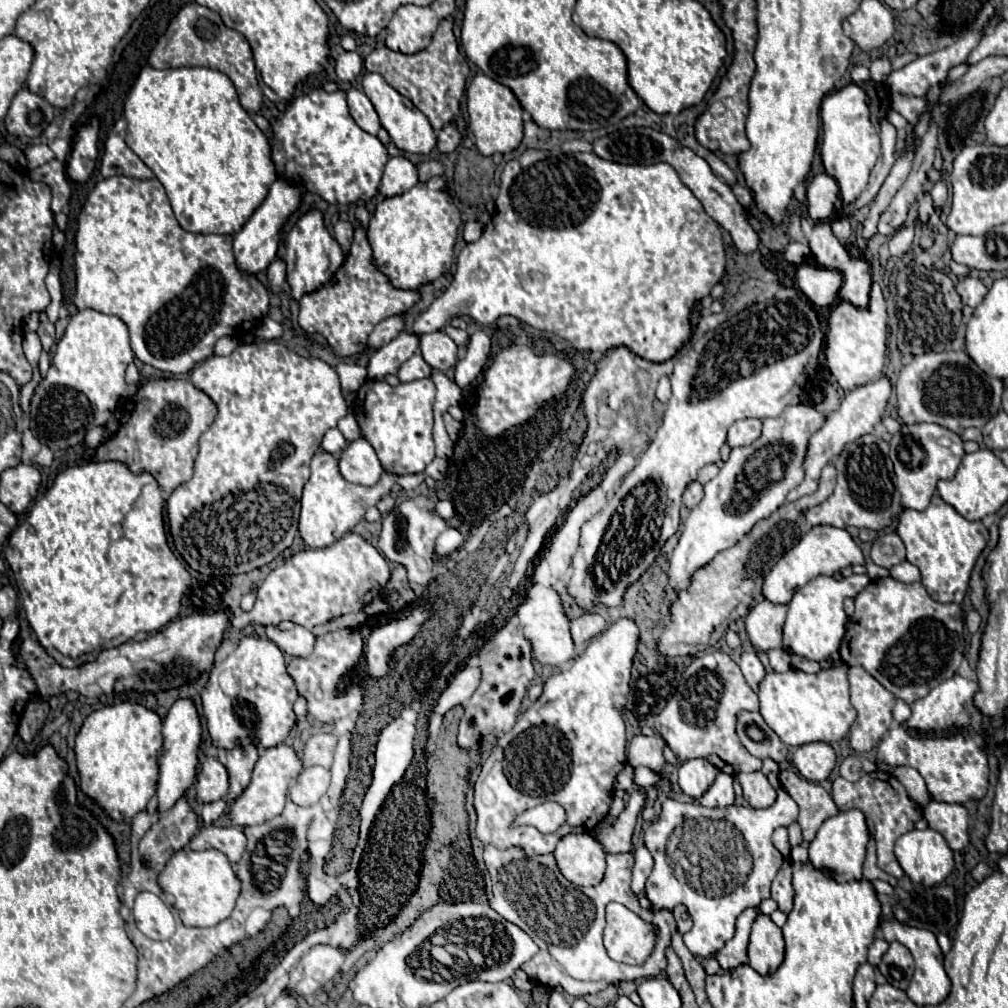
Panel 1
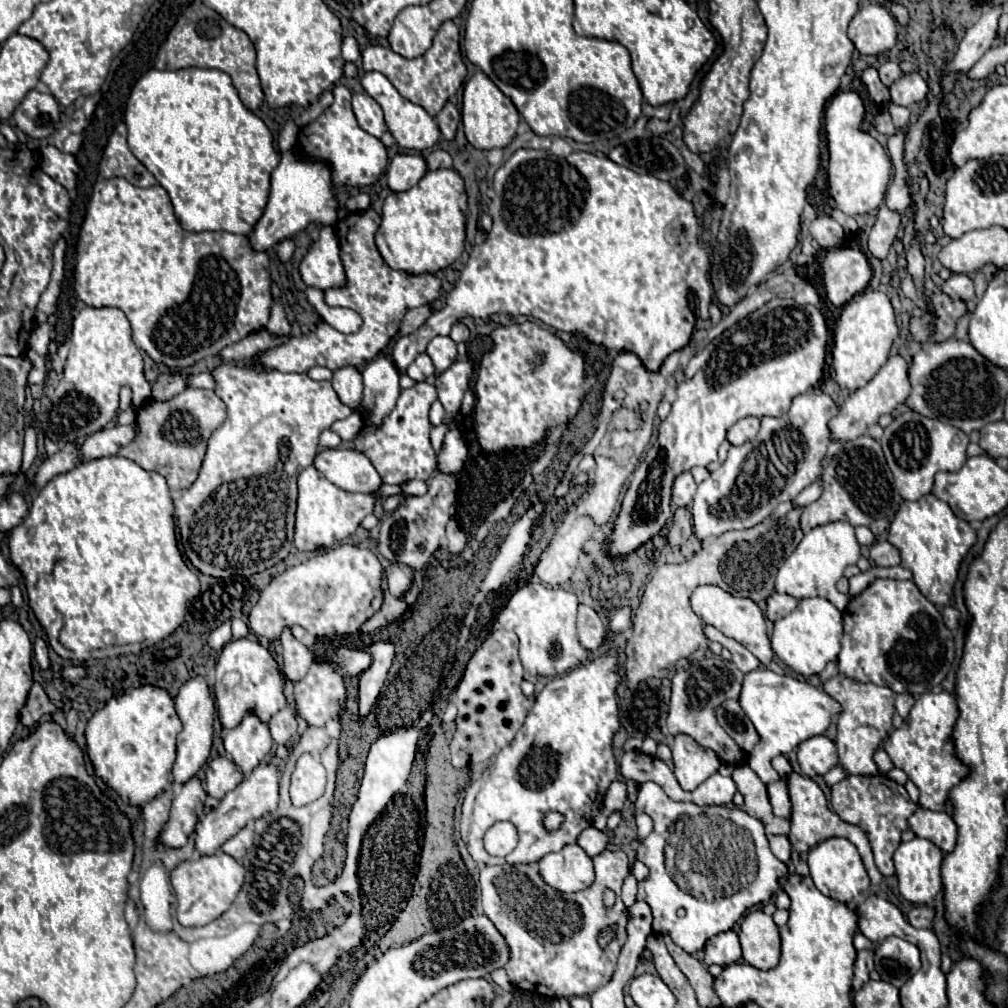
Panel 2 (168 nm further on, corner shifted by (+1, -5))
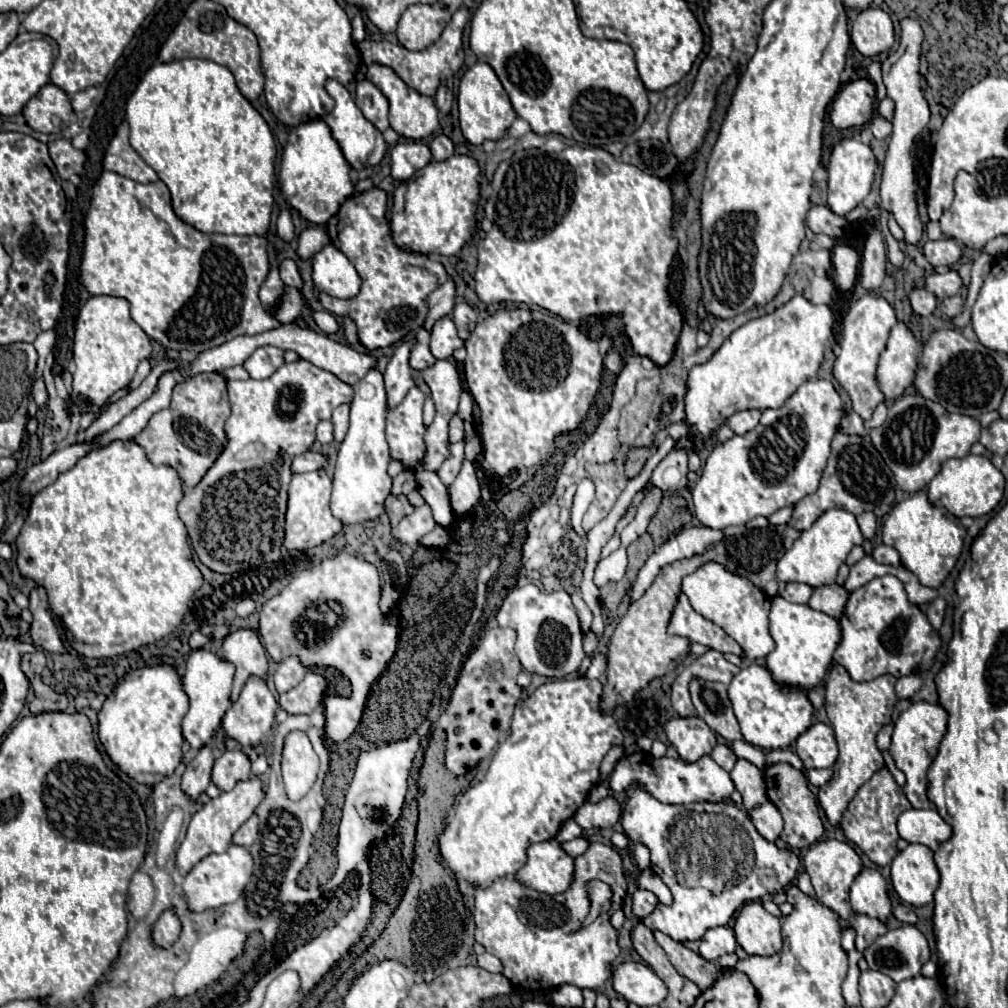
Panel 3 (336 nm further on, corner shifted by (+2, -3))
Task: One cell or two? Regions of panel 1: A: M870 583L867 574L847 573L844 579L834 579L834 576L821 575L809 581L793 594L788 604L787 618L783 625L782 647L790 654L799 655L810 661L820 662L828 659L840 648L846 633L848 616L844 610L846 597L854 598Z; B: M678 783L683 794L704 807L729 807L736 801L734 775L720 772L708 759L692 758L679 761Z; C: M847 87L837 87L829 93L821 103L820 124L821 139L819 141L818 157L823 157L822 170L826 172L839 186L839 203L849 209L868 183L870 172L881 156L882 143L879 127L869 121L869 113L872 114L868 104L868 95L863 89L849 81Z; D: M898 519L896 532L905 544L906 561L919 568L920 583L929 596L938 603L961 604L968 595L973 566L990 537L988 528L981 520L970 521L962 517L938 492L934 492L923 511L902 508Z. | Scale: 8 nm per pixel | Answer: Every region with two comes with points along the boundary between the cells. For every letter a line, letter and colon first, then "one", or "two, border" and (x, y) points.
A: one
B: two, border (720, 772), (707, 787), (694, 800)
C: one
D: one

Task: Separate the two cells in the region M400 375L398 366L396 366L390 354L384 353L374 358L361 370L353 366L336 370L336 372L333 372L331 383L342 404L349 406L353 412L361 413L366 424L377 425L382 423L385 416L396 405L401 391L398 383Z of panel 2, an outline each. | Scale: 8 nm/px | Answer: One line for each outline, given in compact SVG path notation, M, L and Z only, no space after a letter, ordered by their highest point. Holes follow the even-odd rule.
M388 353L374 358L360 371L363 378L363 400L359 413L363 415L366 424L381 424L400 395L398 381L401 373Z
M353 366L340 368L333 372L331 383L342 404L349 406L353 412L359 412L363 400L363 378L360 369Z

